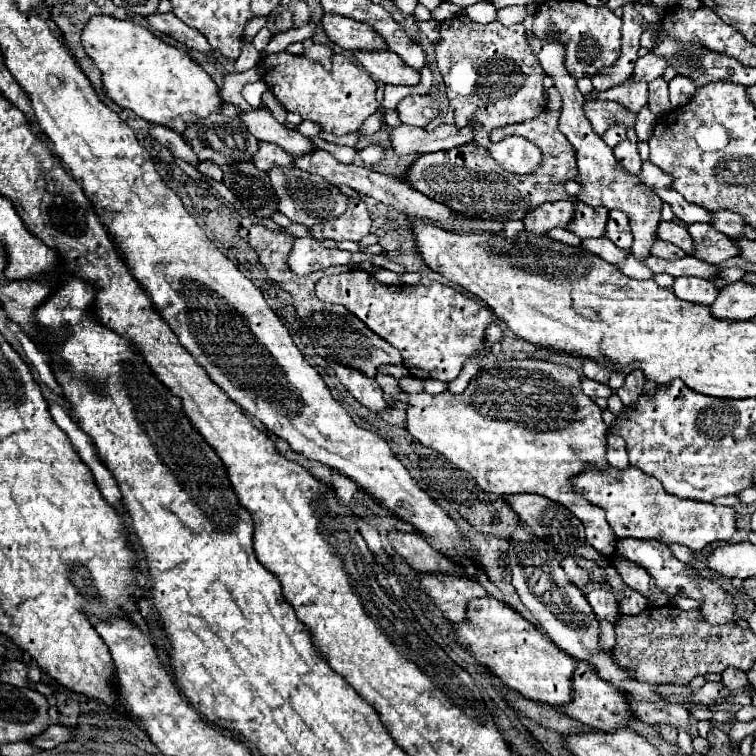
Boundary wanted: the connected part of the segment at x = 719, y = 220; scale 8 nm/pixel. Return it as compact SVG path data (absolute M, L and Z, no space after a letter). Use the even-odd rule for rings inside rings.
M713 212L715 220L711 224L715 224L715 230L719 232L727 232L727 236L743 236L743 230L747 228L747 222L743 220L743 216L735 214L735 212Z

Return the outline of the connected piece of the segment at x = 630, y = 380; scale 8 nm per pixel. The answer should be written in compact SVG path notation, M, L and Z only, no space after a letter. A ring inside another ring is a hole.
M633 370L627 374L623 388L617 390L617 396L625 406L631 406L639 398L639 394L643 392L643 382L645 382L643 370Z

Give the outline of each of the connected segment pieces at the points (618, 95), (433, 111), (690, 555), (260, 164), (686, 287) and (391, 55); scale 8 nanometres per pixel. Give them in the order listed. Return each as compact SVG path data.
M629 76L623 84L617 84L605 92L596 92L597 99L615 101L631 112L639 112L647 104L647 82Z
M409 95L397 104L397 112L403 124L425 128L439 114L439 108L430 95Z
M671 544L669 546L671 548L671 552L681 560L681 562L685 562L685 564L691 564L693 560L695 560L695 552L691 550L691 548L687 548L687 546L681 546L681 544Z
M261 142L259 152L253 156L253 164L263 172L271 172L273 168L295 168L291 156L287 156L279 146L267 142Z
M675 278L673 282L673 290L677 294L677 298L693 302L693 304L707 304L711 306L719 294L717 286L709 280L703 278Z
M389 50L379 52L355 52L357 60L365 66L365 70L383 84L401 84L401 86L417 86L421 74L409 68L401 56Z

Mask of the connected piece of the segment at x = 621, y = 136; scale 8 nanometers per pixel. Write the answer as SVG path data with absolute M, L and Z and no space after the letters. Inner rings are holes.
M613 126L613 128L609 128L609 130L603 134L603 140L605 140L611 148L615 148L617 144L621 144L621 142L625 140L625 130L627 130L627 128L623 128L623 126Z

